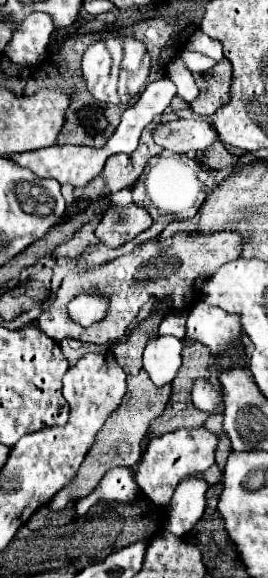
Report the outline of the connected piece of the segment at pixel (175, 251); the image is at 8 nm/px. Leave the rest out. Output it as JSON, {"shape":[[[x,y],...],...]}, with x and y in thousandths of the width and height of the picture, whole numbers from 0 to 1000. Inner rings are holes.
{"shape":[[[810,401],[787,408],[690,405],[623,415],[556,415],[511,426],[489,439],[451,443],[429,453],[414,450],[377,464],[332,471],[257,471],[213,505],[213,519],[198,522],[198,529],[183,529],[183,536],[168,536],[146,547],[153,571],[205,592],[272,585],[272,588],[347,592],[347,595],[399,595],[399,592],[414,595],[466,578],[474,564],[504,554],[519,533],[549,526],[563,516],[578,516],[586,540],[601,540],[608,547],[638,543],[638,536],[668,540],[683,533],[705,533],[728,519],[743,519],[757,491],[832,457],[892,446],[899,419],[907,415],[869,401]],[[317,502],[377,505],[407,519],[399,547],[332,567],[302,567],[250,540],[250,526],[280,512],[317,509]]]}

